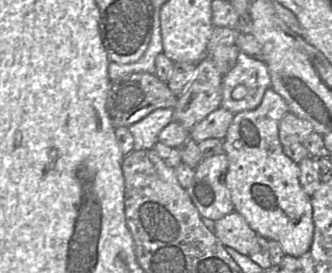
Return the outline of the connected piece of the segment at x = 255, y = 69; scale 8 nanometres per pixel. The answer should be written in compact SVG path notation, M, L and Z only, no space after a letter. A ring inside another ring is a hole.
M240 52L234 67L223 76L220 107L234 115L254 110L262 102L268 88L271 88L271 78L266 63ZM238 85L245 85L251 90L251 94L244 99L235 100L232 93Z

